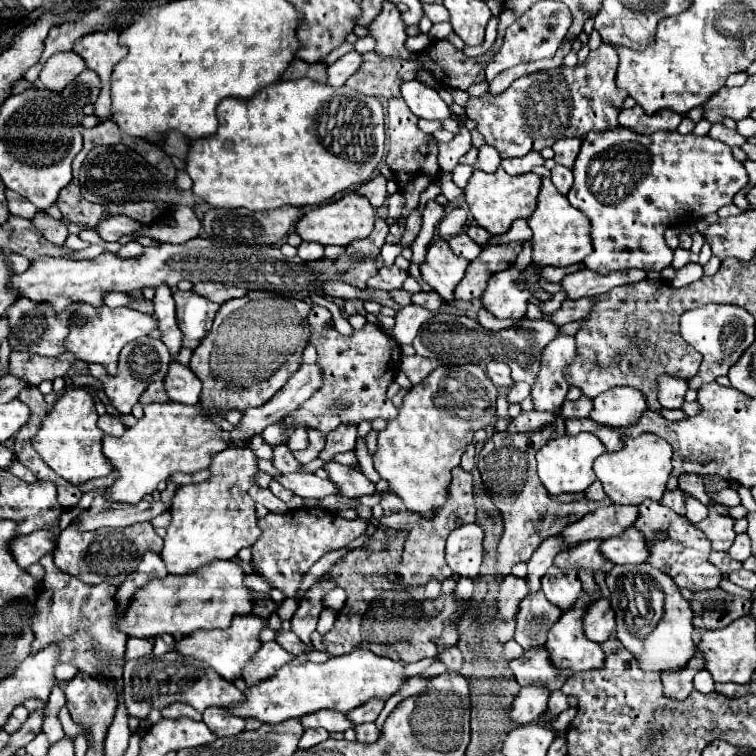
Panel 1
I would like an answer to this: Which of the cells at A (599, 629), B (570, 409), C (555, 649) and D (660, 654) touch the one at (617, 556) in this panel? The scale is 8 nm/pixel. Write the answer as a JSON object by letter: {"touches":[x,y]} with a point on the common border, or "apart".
{"A":"apart","B":"apart","C":"apart","D":{"touches":[630,564]}}

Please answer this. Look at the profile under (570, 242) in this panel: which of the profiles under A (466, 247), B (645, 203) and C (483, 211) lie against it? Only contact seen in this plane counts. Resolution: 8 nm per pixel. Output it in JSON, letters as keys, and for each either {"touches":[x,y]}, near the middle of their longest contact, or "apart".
{"A":"apart","B":{"touches":[589,226]},"C":{"touches":[536,199]}}

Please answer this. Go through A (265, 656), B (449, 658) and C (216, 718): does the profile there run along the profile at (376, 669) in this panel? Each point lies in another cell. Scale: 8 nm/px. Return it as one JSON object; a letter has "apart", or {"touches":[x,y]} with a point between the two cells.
{"A":{"touches":[270,675]},"B":"apart","C":{"touches":[234,715]}}

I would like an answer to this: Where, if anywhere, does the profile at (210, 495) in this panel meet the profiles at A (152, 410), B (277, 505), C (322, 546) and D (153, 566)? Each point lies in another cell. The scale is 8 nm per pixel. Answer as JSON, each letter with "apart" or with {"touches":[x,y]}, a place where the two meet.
{"A":{"touches":[215,454]},"B":{"touches":[250,495]},"C":{"touches":[261,531]},"D":{"touches":[163,563]}}

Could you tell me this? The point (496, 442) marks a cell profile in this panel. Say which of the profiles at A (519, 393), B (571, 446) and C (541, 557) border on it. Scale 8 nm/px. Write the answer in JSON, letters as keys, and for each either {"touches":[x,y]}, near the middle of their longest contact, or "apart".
{"A":"apart","B":{"touches":[536,468]},"C":{"touches":[540,546]}}

